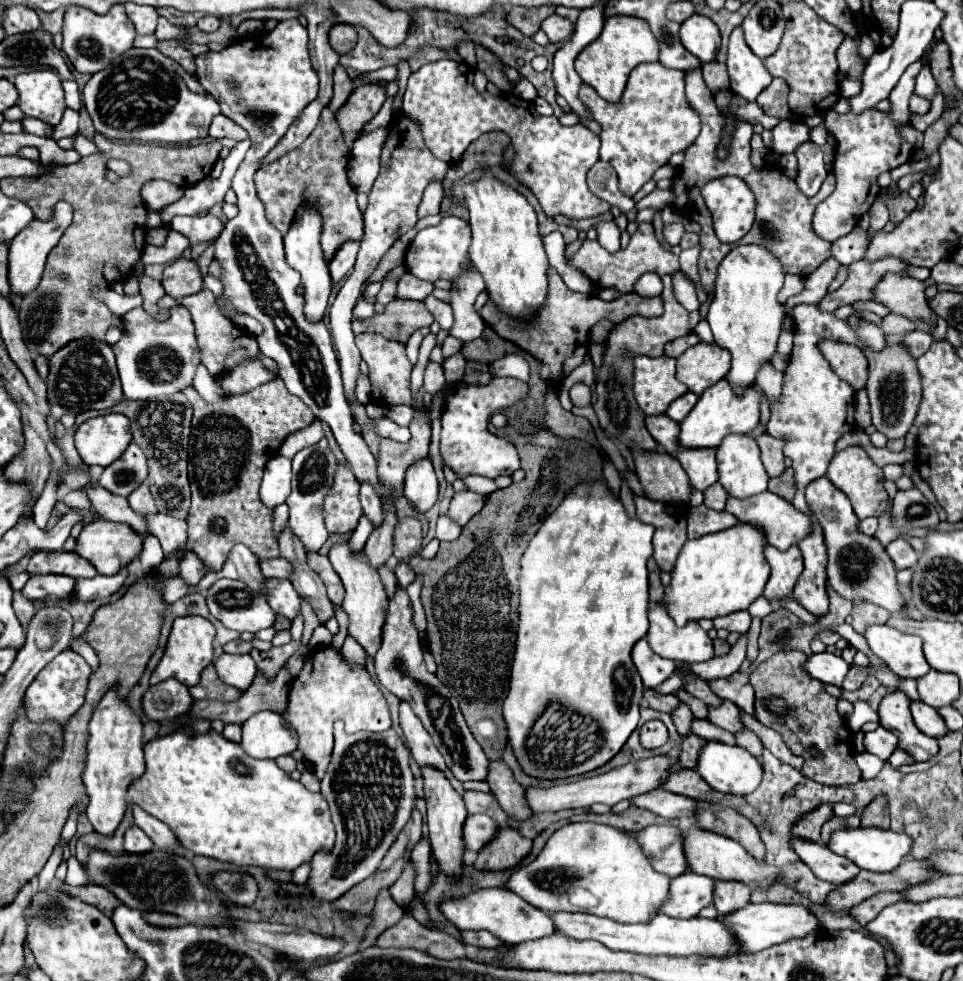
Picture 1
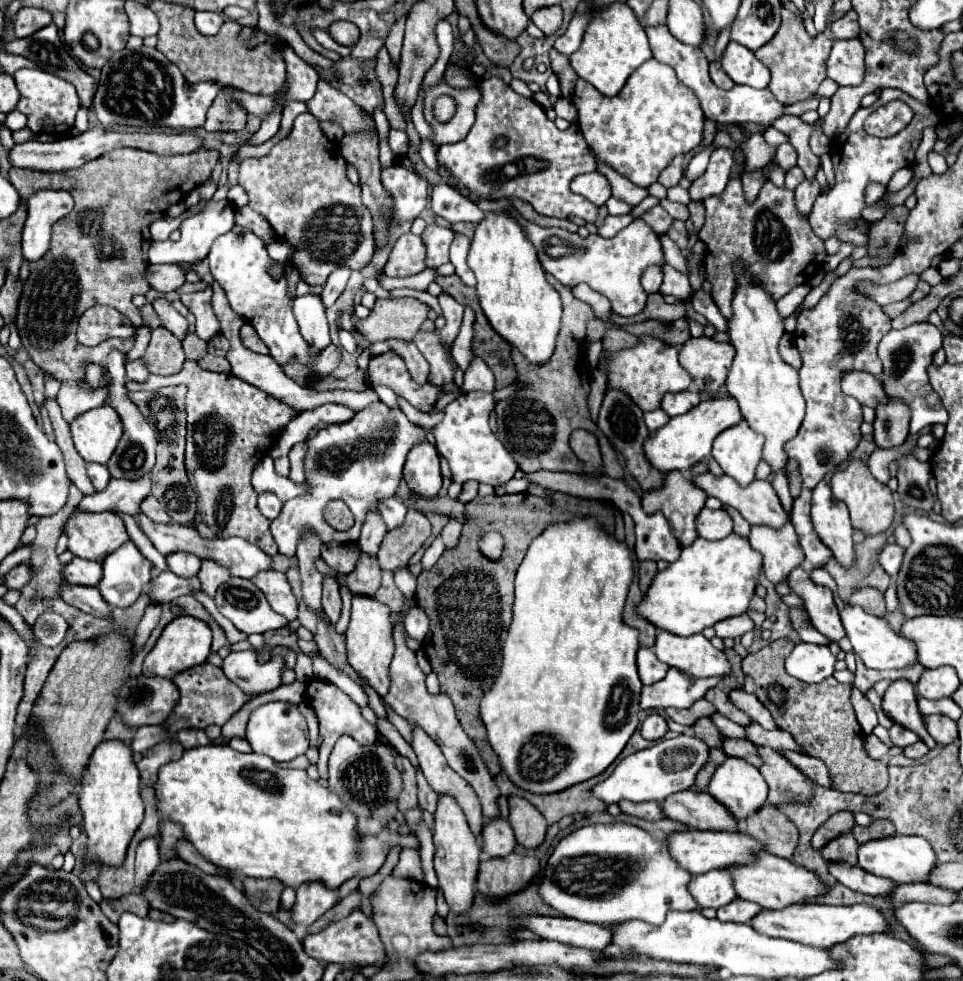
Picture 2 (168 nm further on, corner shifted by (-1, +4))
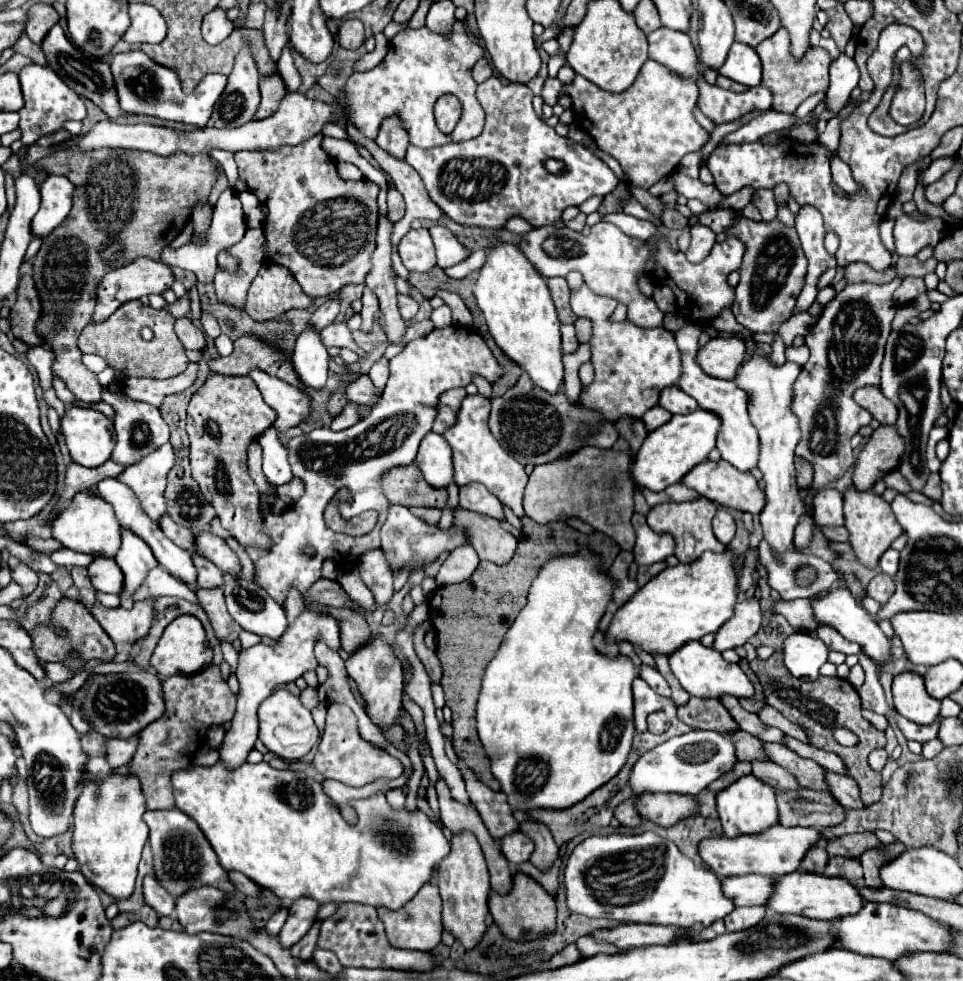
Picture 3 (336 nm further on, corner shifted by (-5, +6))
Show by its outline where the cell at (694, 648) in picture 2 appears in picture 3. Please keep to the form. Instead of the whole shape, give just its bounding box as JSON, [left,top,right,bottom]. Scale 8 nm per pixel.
[669,641,753,697]

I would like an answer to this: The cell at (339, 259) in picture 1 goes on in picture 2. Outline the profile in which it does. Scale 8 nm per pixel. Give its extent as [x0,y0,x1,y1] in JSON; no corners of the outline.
[321,267,351,309]

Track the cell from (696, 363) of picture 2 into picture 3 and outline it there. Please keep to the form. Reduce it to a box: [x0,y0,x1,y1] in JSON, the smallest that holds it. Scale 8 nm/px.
[697,337,745,379]

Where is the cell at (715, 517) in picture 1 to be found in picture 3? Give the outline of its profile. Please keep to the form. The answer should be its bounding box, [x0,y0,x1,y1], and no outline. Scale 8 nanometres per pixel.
[713,509,735,545]

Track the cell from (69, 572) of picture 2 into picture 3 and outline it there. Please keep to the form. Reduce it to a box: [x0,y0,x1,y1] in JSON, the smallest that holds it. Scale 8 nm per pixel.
[87,557,123,593]

